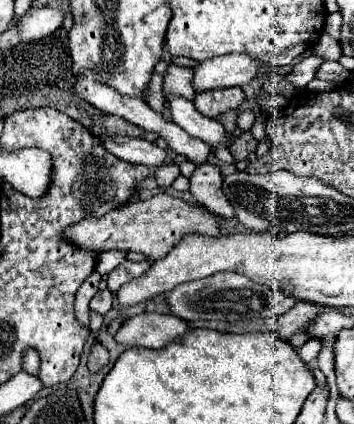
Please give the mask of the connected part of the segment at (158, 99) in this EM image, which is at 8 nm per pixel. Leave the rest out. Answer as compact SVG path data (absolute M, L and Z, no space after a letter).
M153 73L153 79L151 79L151 85L149 85L147 103L153 107L153 111L157 111L157 113L163 115L165 109L167 109L167 99L163 97L161 87L163 87L163 79L157 73Z

